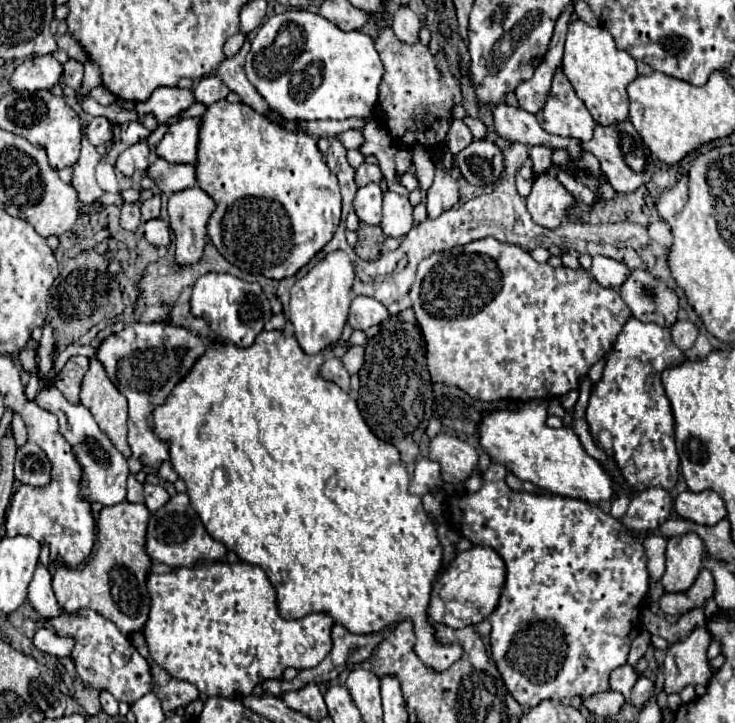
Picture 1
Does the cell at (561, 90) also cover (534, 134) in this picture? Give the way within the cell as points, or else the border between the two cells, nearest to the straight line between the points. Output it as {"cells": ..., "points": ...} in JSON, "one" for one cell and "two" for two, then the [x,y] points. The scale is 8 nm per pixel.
{"cells":"two","points":[[536,115],[537,120],[540,122],[541,128],[543,128],[545,132],[560,137],[562,136],[563,138],[572,138],[580,140],[581,142]]}

